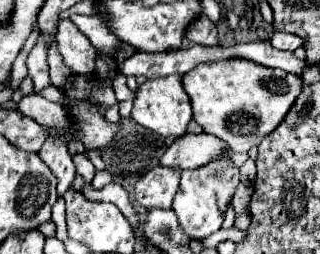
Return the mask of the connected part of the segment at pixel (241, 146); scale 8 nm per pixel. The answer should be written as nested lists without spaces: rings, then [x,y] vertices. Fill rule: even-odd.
[[[221,60],[213,64],[199,64],[187,72],[183,76],[183,86],[191,98],[195,122],[201,124],[207,134],[215,134],[217,138],[225,140],[233,152],[245,154],[251,146],[259,144],[263,136],[271,134],[283,122],[283,116],[287,116],[291,104],[295,104],[303,82],[295,74],[287,74],[277,68],[265,68],[249,60]]]

